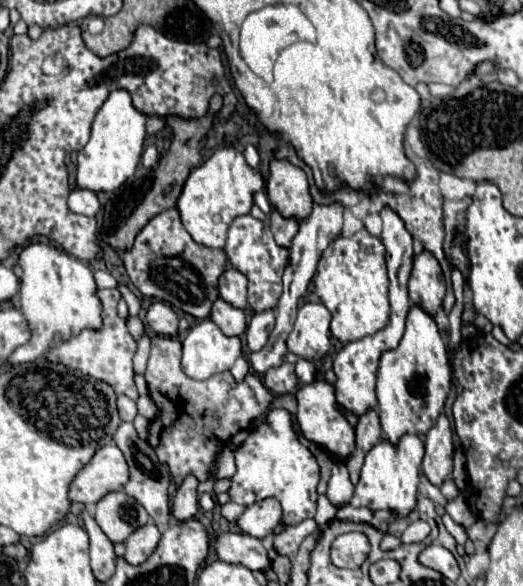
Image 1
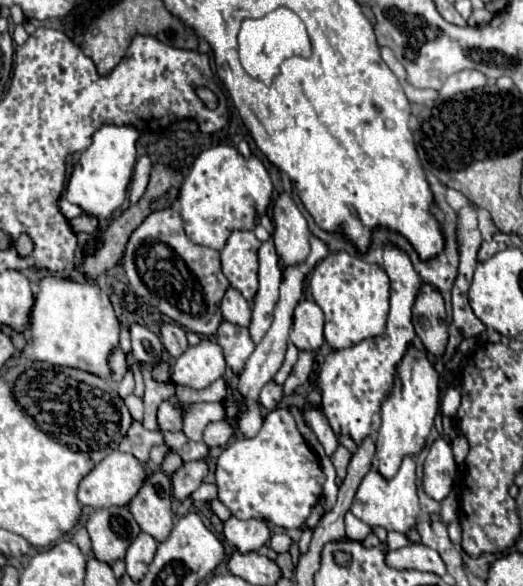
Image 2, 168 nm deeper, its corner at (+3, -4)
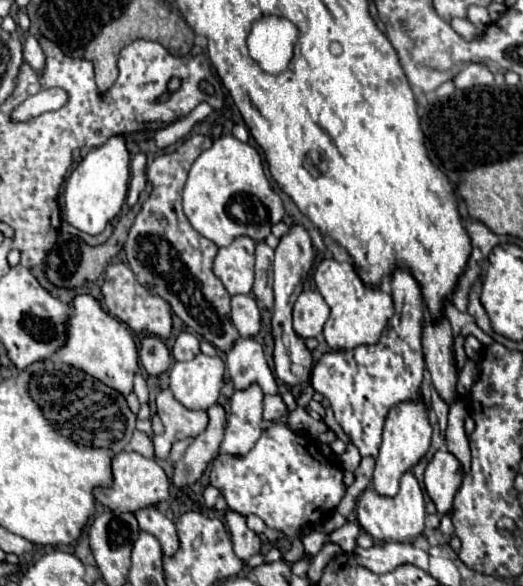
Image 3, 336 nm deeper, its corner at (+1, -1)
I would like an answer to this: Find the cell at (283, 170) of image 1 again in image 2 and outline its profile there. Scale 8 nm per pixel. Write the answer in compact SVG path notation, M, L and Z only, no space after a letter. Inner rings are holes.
M288 194L274 200L274 246L280 270L304 262L310 254L308 224Z

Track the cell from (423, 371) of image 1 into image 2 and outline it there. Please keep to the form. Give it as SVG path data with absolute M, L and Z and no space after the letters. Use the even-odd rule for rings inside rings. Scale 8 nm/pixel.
M410 346L396 370L396 384L388 398L382 402L382 426L376 434L376 468L386 480L394 478L404 456L414 456L426 446L434 426L434 416L440 408L438 396L440 388L434 364L428 360L424 350Z

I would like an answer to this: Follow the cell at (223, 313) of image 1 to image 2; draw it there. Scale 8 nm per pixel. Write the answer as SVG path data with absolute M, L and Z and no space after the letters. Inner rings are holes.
M226 320L218 328L216 342L224 350L226 364L234 374L240 374L244 370L244 364L246 364L248 356L256 348L256 344L252 342L252 338L250 338L246 328L240 328L236 324L228 324Z

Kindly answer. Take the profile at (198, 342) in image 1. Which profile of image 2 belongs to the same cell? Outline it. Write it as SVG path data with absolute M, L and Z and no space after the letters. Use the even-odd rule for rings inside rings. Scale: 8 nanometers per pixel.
M202 340L198 346L190 346L172 366L172 382L194 390L208 388L214 380L222 378L226 362L222 348L212 340Z

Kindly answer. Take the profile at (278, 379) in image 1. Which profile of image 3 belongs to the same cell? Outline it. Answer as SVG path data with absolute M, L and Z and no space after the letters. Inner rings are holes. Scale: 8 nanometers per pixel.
M264 395L264 419L266 421L278 421L286 413L288 413L288 407L280 395Z

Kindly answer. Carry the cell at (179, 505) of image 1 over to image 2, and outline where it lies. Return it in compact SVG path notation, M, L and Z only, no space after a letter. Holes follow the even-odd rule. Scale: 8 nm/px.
M194 460L194 462L184 462L172 476L172 492L174 496L182 502L186 500L200 484L202 478L208 474L208 464L206 460Z

